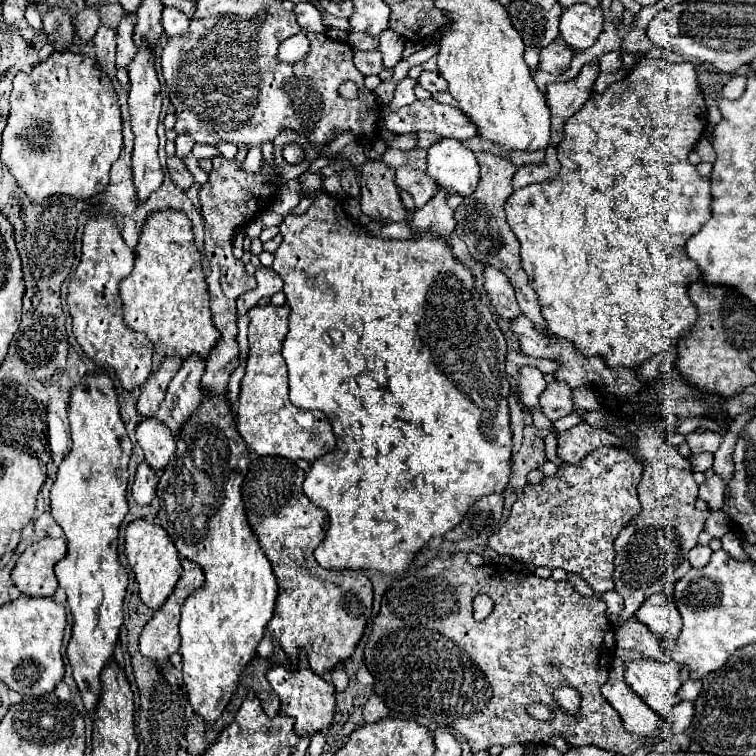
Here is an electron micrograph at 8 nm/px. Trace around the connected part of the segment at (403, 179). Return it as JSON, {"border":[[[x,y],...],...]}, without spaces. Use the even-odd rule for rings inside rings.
{"border":[[[416,169],[396,171],[396,183],[412,195],[416,209],[422,209],[438,193],[436,181],[432,181],[432,177],[426,177],[424,171],[416,171]]]}

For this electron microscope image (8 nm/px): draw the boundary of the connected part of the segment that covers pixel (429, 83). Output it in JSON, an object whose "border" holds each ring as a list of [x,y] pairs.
{"border":[[[422,71],[422,75],[418,77],[418,83],[430,93],[446,91],[446,81],[438,71]]]}

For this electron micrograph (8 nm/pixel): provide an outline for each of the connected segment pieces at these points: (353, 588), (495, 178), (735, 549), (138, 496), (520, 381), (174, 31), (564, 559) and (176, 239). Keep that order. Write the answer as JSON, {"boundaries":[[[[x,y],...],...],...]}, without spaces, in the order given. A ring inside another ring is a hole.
{"boundaries":[[[[252,457],[250,469],[242,483],[242,499],[246,507],[246,519],[256,535],[264,555],[272,563],[272,571],[278,581],[278,597],[274,617],[266,625],[272,637],[280,643],[292,663],[298,663],[298,653],[304,651],[308,657],[308,665],[320,677],[328,677],[332,669],[336,669],[342,661],[352,657],[358,641],[364,635],[366,619],[372,615],[372,583],[362,571],[328,571],[322,569],[314,559],[314,549],[322,543],[326,535],[326,519],[324,509],[318,509],[302,491],[304,471],[296,467],[296,463],[284,457]],[[352,605],[360,607],[360,613],[352,611]]],[[[480,151],[480,153],[476,153],[476,157],[480,163],[480,183],[478,183],[478,189],[472,195],[464,197],[460,207],[454,211],[456,233],[468,245],[468,251],[474,259],[478,259],[480,263],[494,265],[496,269],[500,269],[510,279],[512,287],[516,289],[516,299],[518,299],[522,313],[534,323],[534,329],[544,335],[548,331],[546,331],[546,321],[544,321],[542,311],[540,311],[538,295],[528,285],[528,275],[524,273],[522,261],[520,261],[520,241],[512,233],[512,229],[508,227],[506,211],[504,211],[504,205],[514,191],[512,189],[512,177],[516,173],[516,167],[510,161],[506,161],[504,157],[492,155],[488,151]]],[[[728,531],[728,533],[722,537],[722,549],[728,551],[732,557],[740,557],[740,561],[750,561],[748,553],[746,553],[746,551],[742,549],[742,545],[740,545],[738,535],[732,533],[732,531]]],[[[140,463],[138,471],[136,471],[134,485],[132,485],[132,497],[136,499],[136,503],[140,507],[148,505],[154,499],[156,485],[158,485],[158,475],[152,473],[152,469],[148,469],[146,463]]],[[[522,365],[514,379],[516,379],[516,391],[518,391],[516,397],[518,397],[518,403],[524,409],[532,407],[532,409],[540,411],[540,395],[546,389],[544,375],[536,367]]],[[[164,7],[162,27],[164,27],[166,37],[176,37],[176,35],[182,35],[182,33],[188,31],[190,19],[182,11],[178,11],[174,7]]],[[[616,447],[596,449],[596,453],[590,453],[584,461],[580,461],[580,465],[566,465],[558,469],[552,477],[544,477],[536,485],[526,485],[512,505],[506,525],[490,537],[488,545],[502,555],[512,555],[532,565],[546,565],[550,569],[562,567],[564,571],[574,571],[582,575],[596,593],[606,593],[614,589],[614,539],[618,537],[620,529],[640,513],[640,501],[636,491],[640,479],[642,465],[628,451]]],[[[164,209],[164,213],[154,213],[152,217],[148,217],[144,225],[146,227],[138,239],[134,269],[120,283],[120,297],[124,301],[124,323],[132,331],[146,333],[156,349],[164,349],[166,357],[178,357],[184,361],[190,355],[198,355],[200,359],[206,359],[220,341],[220,331],[212,323],[206,275],[202,271],[202,257],[194,243],[190,219],[184,213]]]]}

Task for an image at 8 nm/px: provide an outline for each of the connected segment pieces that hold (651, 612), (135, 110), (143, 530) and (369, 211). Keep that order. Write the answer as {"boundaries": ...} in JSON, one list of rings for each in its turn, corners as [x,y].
{"boundaries":[[[[654,593],[652,597],[648,597],[648,601],[644,601],[636,615],[644,625],[652,629],[652,633],[660,637],[670,635],[670,639],[676,639],[682,629],[680,611],[676,609],[668,593]]],[[[138,49],[136,57],[128,65],[130,75],[130,91],[128,91],[128,105],[130,105],[130,125],[134,133],[134,151],[132,151],[132,171],[134,171],[134,189],[136,189],[136,203],[144,203],[148,195],[160,185],[162,181],[162,167],[158,161],[158,115],[160,115],[160,83],[154,71],[152,53],[144,53],[144,49]]],[[[138,519],[126,527],[124,555],[136,575],[140,599],[144,601],[146,607],[150,607],[152,611],[158,611],[162,607],[162,603],[168,599],[168,595],[174,591],[174,585],[178,583],[180,573],[182,573],[180,557],[178,557],[178,551],[174,547],[172,539],[168,537],[168,533],[162,527],[152,525],[144,519]]],[[[366,161],[362,165],[360,179],[360,203],[362,211],[374,221],[400,223],[408,219],[398,187],[394,183],[394,169],[388,169],[382,161]]]]}

